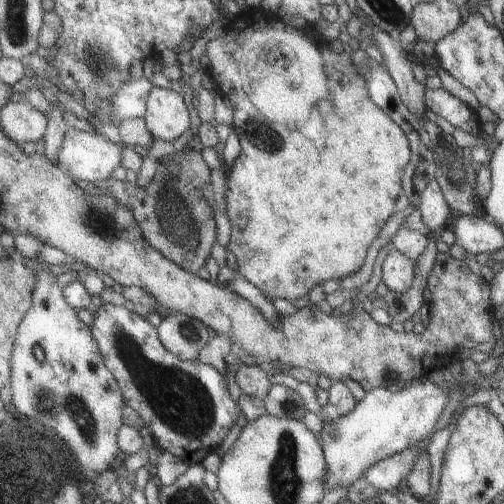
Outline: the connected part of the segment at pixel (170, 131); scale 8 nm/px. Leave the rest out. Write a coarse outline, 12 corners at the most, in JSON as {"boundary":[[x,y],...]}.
{"boundary":[[155,86],[145,116],[155,138],[186,140],[192,114],[184,95]]}

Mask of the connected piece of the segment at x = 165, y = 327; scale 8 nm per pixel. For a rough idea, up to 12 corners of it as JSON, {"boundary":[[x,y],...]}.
{"boundary":[[176,312],[158,332],[185,361],[199,358],[215,335],[202,320]]}

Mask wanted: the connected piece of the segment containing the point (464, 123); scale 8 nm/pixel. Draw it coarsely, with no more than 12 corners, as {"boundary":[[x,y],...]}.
{"boundary":[[444,87],[428,89],[431,111],[479,137],[480,112]]}

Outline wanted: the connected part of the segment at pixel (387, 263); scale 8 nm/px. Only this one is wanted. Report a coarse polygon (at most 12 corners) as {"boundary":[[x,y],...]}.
{"boundary":[[400,250],[383,262],[383,282],[399,293],[416,284],[416,262]]}

